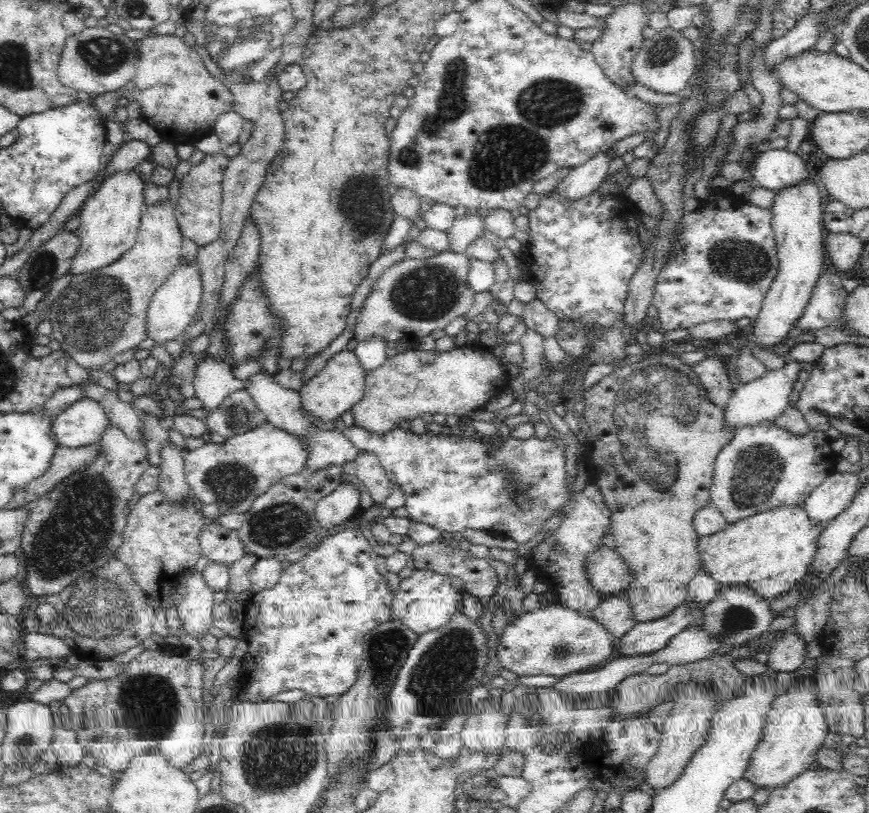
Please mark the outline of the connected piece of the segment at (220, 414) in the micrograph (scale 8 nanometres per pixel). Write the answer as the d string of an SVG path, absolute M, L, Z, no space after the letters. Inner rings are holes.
M236 390L224 397L222 404L214 410L206 410L203 423L211 432L218 432L226 438L246 432L265 420L248 391Z

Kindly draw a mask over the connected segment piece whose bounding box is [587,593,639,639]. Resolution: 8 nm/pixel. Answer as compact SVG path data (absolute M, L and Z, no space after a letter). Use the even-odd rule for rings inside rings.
M623 593L610 594L605 597L603 604L587 615L604 624L609 628L609 632L612 632L619 639L639 624L633 614L630 599Z

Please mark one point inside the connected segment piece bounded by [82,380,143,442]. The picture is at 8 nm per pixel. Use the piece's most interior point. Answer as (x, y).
(121, 414)

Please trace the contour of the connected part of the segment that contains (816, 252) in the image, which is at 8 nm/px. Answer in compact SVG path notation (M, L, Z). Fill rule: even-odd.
M810 176L788 188L776 191L772 212L772 228L779 256L778 276L770 286L762 310L748 327L750 337L760 346L788 342L786 332L808 304L816 283L827 268L825 242L822 240L822 192Z

